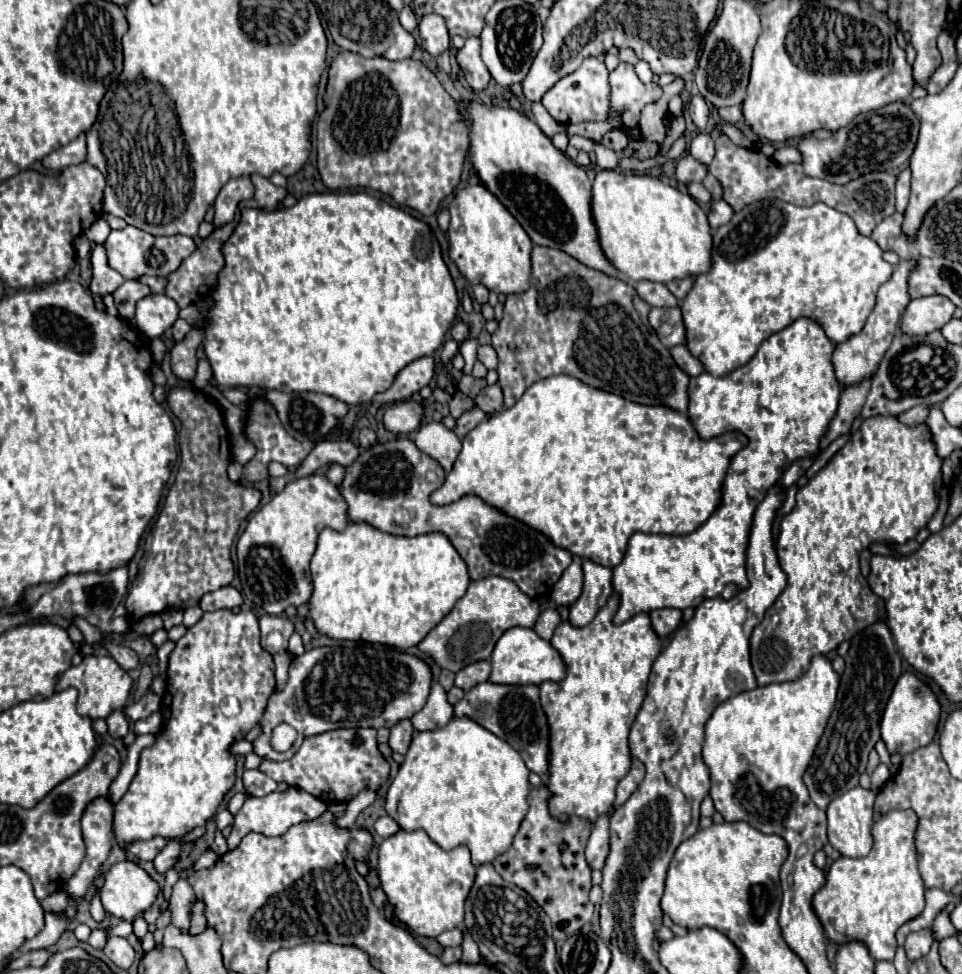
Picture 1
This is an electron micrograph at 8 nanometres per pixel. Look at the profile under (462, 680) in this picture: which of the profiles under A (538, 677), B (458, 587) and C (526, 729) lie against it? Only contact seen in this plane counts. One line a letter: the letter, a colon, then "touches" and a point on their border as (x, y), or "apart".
A: touches (490, 669)
B: apart
C: touches (476, 684)

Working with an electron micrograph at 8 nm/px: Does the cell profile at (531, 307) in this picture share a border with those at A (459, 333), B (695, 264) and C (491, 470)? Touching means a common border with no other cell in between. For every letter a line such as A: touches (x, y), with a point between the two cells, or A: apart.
A: apart
B: touches (625, 279)
C: touches (601, 390)

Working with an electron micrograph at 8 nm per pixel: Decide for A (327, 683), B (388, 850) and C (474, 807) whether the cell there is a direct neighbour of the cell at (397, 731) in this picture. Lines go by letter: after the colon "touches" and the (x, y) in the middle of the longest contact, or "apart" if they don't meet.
A: touches (400, 720)
B: apart
C: touches (409, 743)

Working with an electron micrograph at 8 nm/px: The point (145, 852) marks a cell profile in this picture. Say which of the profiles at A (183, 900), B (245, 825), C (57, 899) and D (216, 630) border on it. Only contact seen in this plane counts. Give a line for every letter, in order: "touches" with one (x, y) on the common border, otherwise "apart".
A: apart
B: apart
C: apart
D: touches (148, 839)

